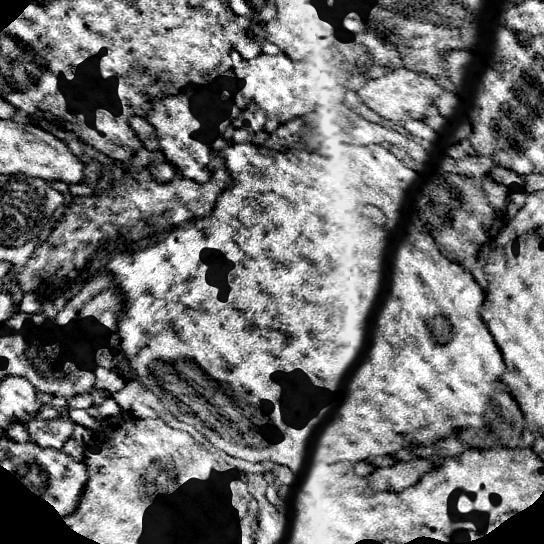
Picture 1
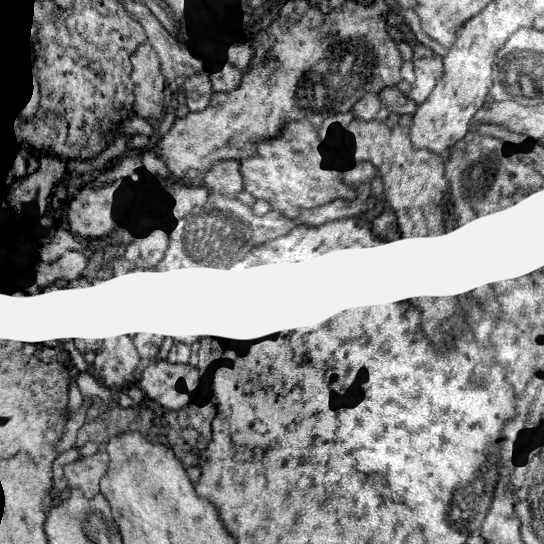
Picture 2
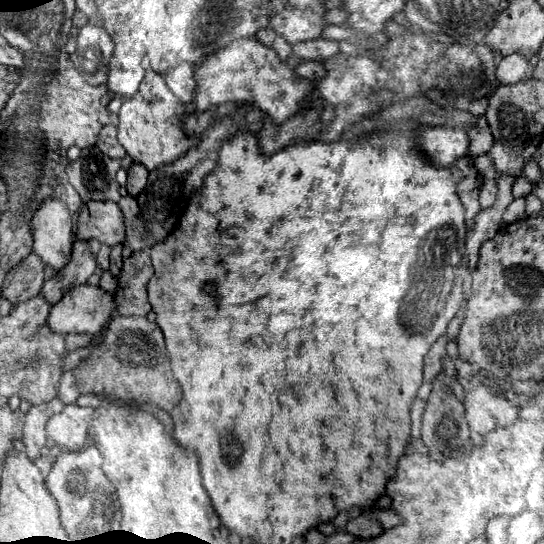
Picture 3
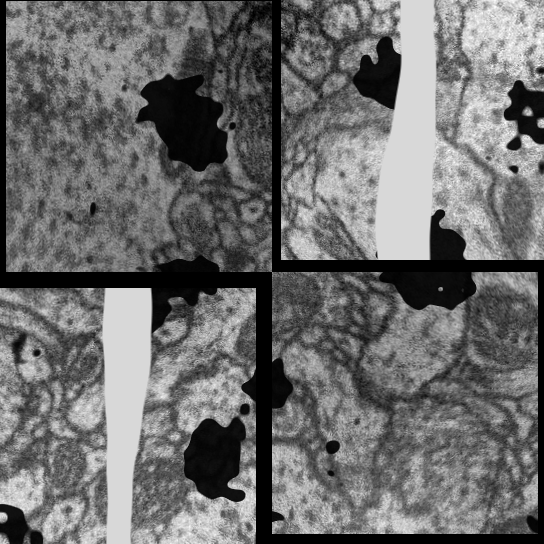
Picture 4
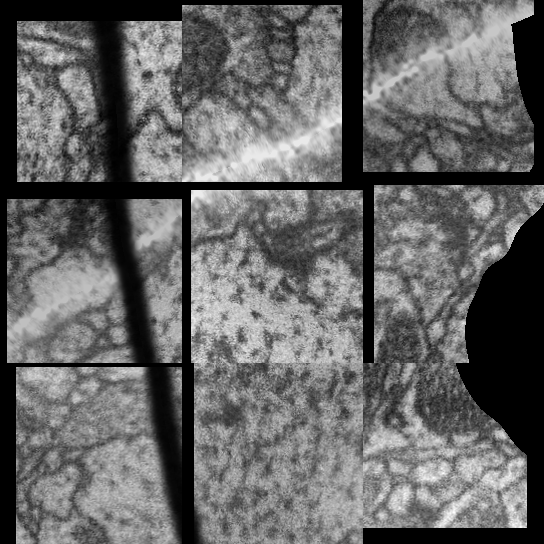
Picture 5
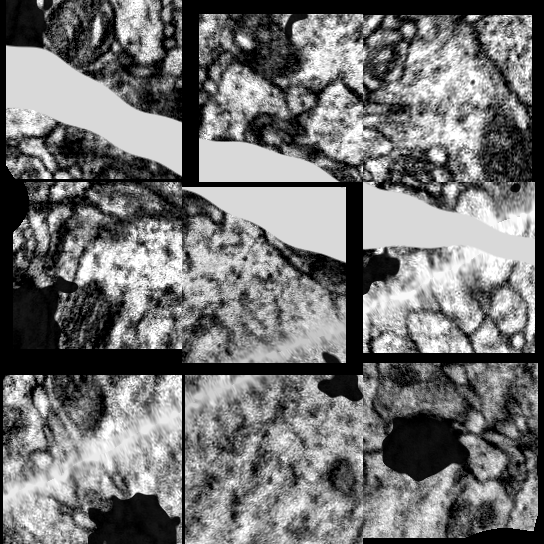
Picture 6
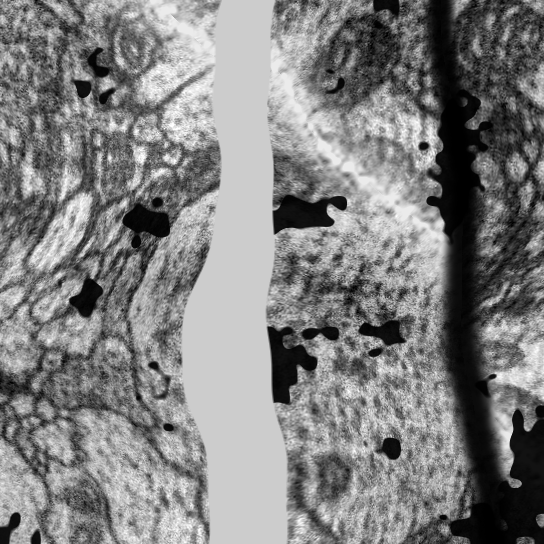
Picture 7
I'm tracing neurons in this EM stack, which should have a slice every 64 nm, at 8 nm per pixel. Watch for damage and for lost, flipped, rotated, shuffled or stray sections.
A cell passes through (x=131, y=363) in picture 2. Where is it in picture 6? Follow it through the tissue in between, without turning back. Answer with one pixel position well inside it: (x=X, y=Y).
(x=498, y=380)

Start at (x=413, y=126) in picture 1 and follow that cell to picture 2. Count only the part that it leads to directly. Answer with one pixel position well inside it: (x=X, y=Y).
(x=180, y=353)

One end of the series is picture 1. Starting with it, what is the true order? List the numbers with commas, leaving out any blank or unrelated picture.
1, 3, 6, 7, 5, 4, 2

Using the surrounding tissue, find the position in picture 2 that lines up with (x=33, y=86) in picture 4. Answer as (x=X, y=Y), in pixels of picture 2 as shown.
(x=322, y=430)

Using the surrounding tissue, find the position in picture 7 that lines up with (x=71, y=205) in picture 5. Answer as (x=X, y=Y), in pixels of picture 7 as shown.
(x=81, y=126)

